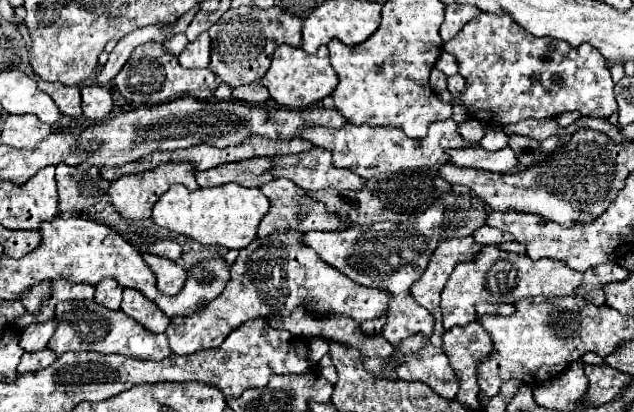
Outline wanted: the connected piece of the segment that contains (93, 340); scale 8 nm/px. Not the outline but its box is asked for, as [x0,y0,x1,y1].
[48,300,172,360]

